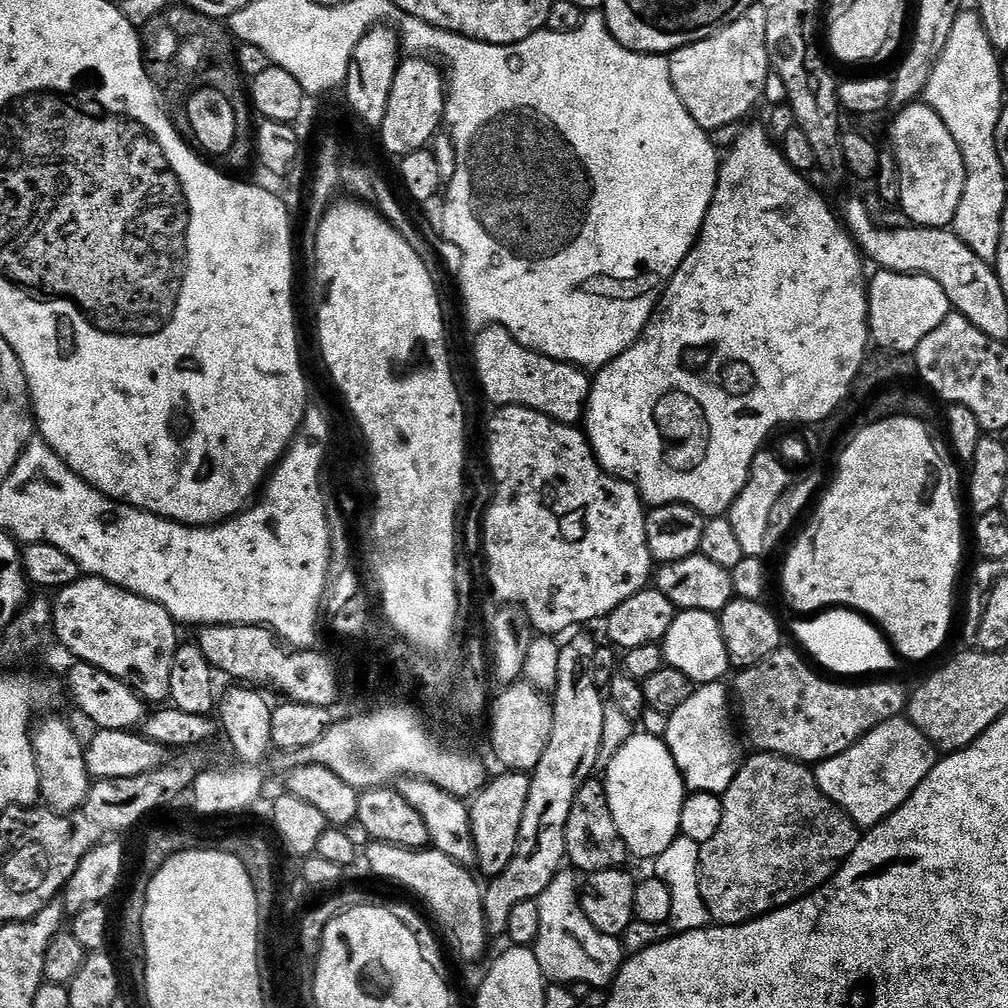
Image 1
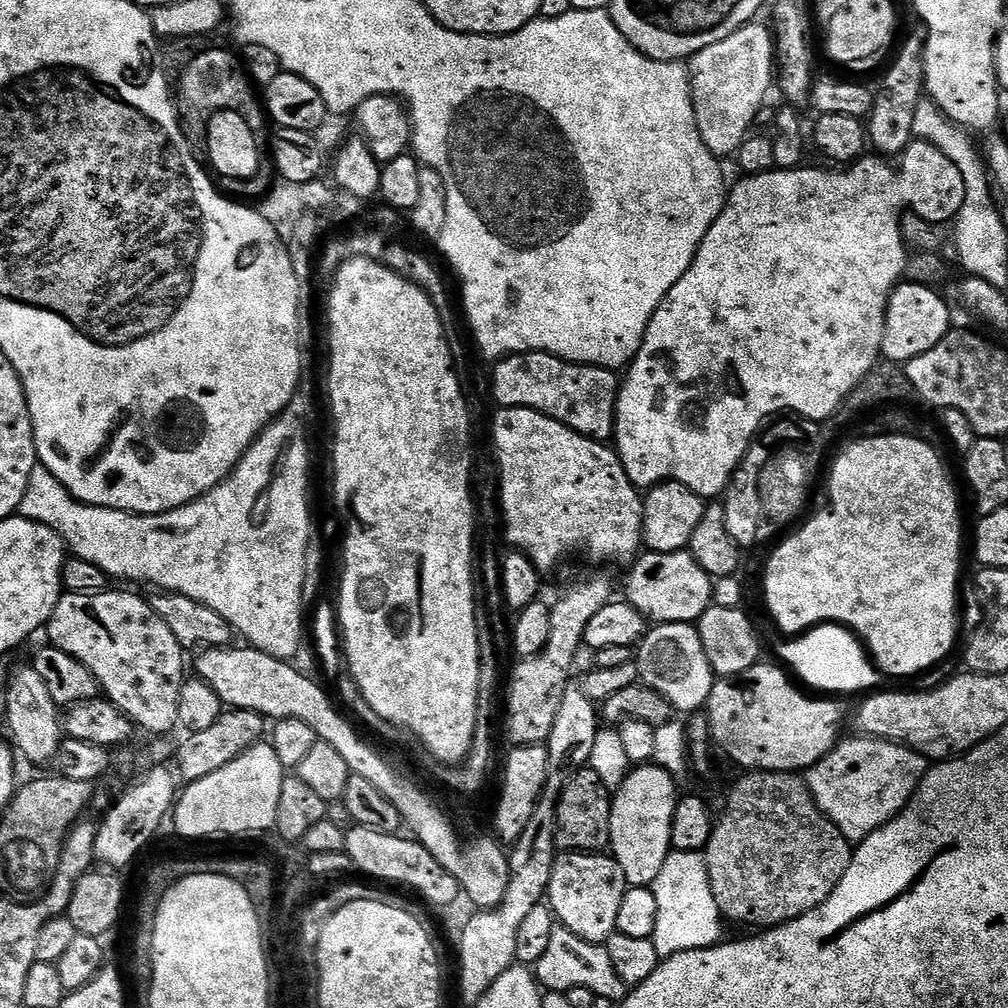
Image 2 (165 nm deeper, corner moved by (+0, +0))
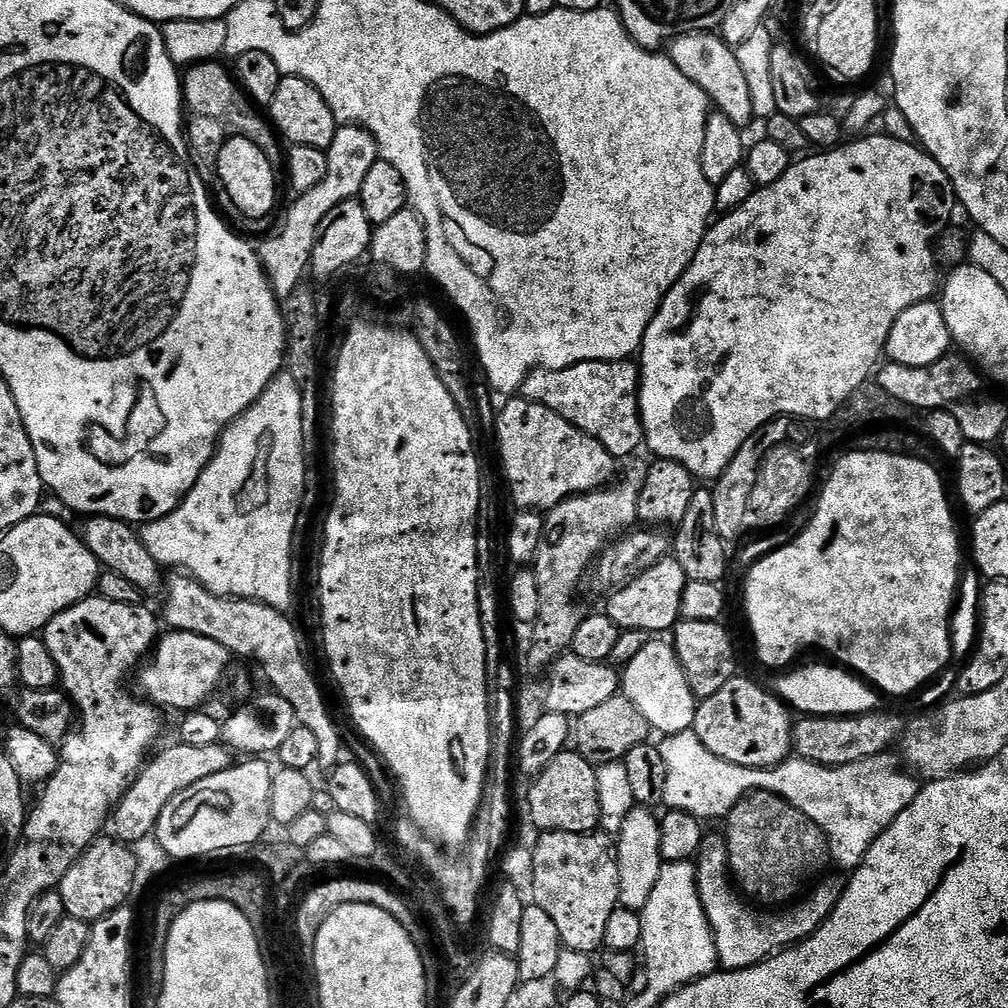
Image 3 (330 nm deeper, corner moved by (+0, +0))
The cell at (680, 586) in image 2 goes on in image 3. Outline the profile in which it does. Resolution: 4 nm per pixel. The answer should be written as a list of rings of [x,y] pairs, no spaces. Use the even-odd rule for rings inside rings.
[[[665,558],[650,566],[623,588],[611,593],[606,615],[623,631],[642,630],[649,634],[668,634],[680,623],[682,596],[689,579],[686,570],[674,558]]]

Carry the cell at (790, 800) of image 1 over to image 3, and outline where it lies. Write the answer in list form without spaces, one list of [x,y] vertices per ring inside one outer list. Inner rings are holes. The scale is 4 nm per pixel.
[[[754,792],[745,796],[734,806],[734,810],[728,813],[726,823],[728,823],[726,839],[731,879],[735,887],[749,901],[757,905],[787,906],[793,903],[809,885],[819,881],[829,871],[828,839],[824,831],[814,822],[810,822],[810,818],[802,814],[802,810],[790,806],[790,802],[786,802],[781,796],[775,796],[773,792]]]

